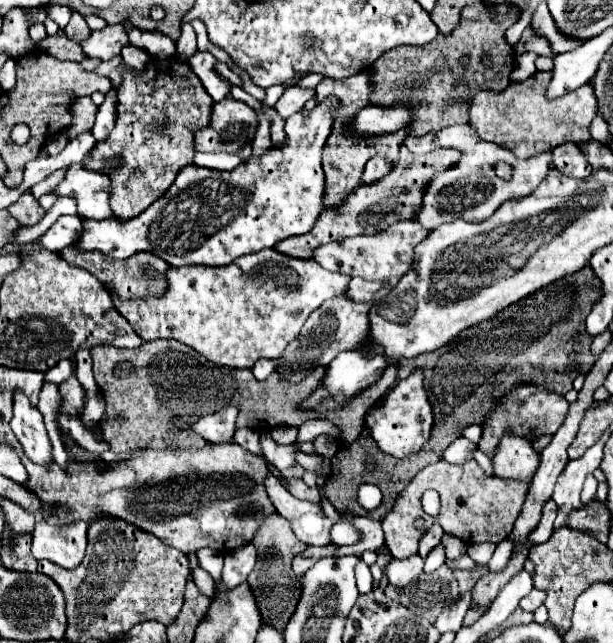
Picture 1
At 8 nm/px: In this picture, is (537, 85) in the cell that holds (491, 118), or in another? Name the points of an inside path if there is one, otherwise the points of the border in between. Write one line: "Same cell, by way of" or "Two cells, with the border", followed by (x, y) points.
Same cell, by way of (517, 110)

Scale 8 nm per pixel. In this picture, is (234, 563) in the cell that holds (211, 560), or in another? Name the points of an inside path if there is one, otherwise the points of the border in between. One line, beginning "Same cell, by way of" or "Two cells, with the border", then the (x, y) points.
Two cells, with the border (220, 586), (220, 577), (222, 575), (223, 567), (225, 564), (224, 555)

